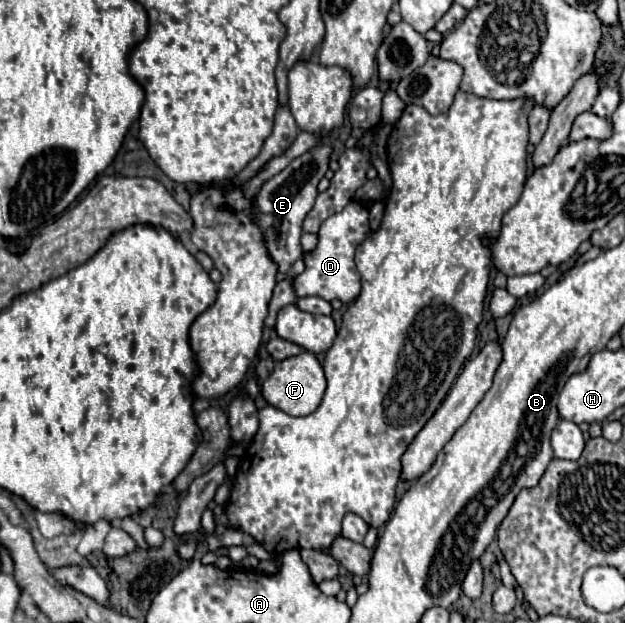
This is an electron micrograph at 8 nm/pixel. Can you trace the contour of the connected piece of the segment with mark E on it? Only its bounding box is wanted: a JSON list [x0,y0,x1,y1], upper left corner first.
[257,145,333,273]

